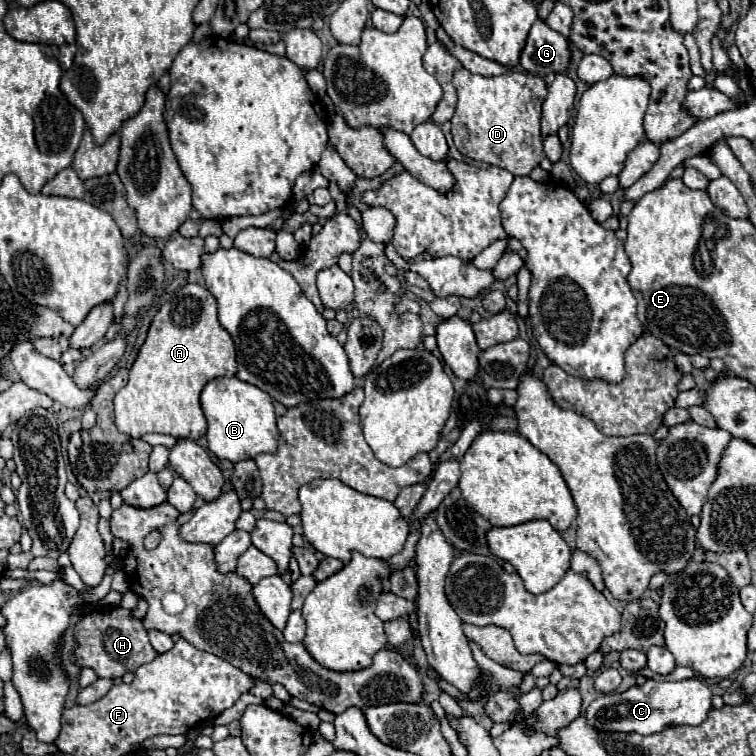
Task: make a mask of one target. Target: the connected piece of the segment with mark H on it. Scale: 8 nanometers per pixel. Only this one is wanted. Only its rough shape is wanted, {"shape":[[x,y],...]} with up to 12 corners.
{"shape":[[97,608],[75,626],[77,664],[121,678],[157,656],[141,620]]}

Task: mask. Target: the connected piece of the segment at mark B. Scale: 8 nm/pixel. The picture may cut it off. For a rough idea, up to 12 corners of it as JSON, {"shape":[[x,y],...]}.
{"shape":[[239,378],[203,388],[207,446],[241,462],[277,450],[273,400]]}

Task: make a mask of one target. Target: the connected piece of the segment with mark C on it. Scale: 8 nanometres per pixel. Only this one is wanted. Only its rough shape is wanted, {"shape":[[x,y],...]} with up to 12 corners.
{"shape":[[699,678],[647,680],[589,704],[591,726],[655,734],[699,726],[713,692]]}

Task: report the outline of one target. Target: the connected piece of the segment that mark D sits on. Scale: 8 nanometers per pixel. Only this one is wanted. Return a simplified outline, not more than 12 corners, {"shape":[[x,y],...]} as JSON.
{"shape":[[453,74],[455,148],[529,176],[543,156],[541,76]]}

